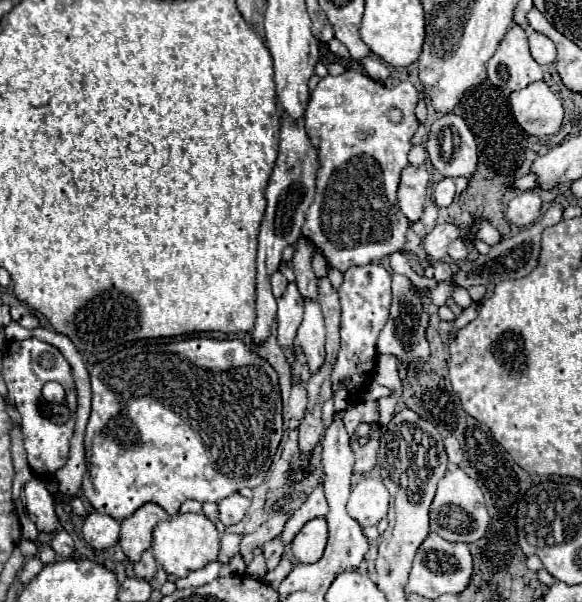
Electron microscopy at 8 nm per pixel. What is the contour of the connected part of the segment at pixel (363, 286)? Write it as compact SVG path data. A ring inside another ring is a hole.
M372 262L366 266L354 266L344 272L344 282L338 288L342 302L342 324L340 324L340 350L334 362L330 380L332 390L346 386L352 394L350 400L356 402L360 396L354 396L364 390L364 386L376 374L376 338L384 328L390 310L390 272L380 264Z

